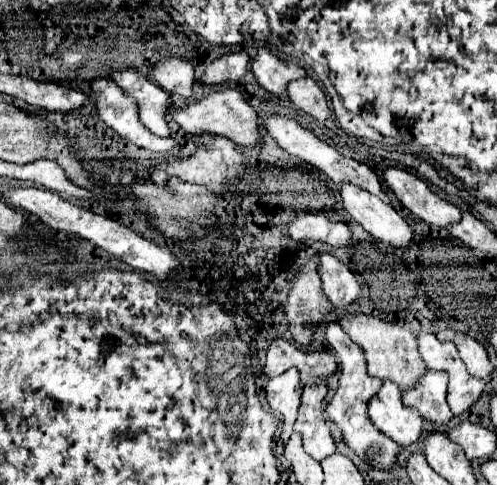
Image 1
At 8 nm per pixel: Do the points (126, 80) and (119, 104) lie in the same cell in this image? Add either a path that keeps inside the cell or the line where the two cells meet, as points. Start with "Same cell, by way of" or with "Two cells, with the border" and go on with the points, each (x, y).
Two cells, with the border (109, 76), (122, 89), (124, 95), (135, 99), (138, 117), (142, 125), (154, 133), (154, 135), (171, 138)

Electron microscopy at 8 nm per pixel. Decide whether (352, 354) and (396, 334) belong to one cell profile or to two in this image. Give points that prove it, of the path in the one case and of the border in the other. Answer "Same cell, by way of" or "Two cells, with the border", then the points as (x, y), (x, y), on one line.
Two cells, with the border (339, 323), (340, 327), (348, 334), (348, 337), (364, 350), (369, 374), (382, 380)

